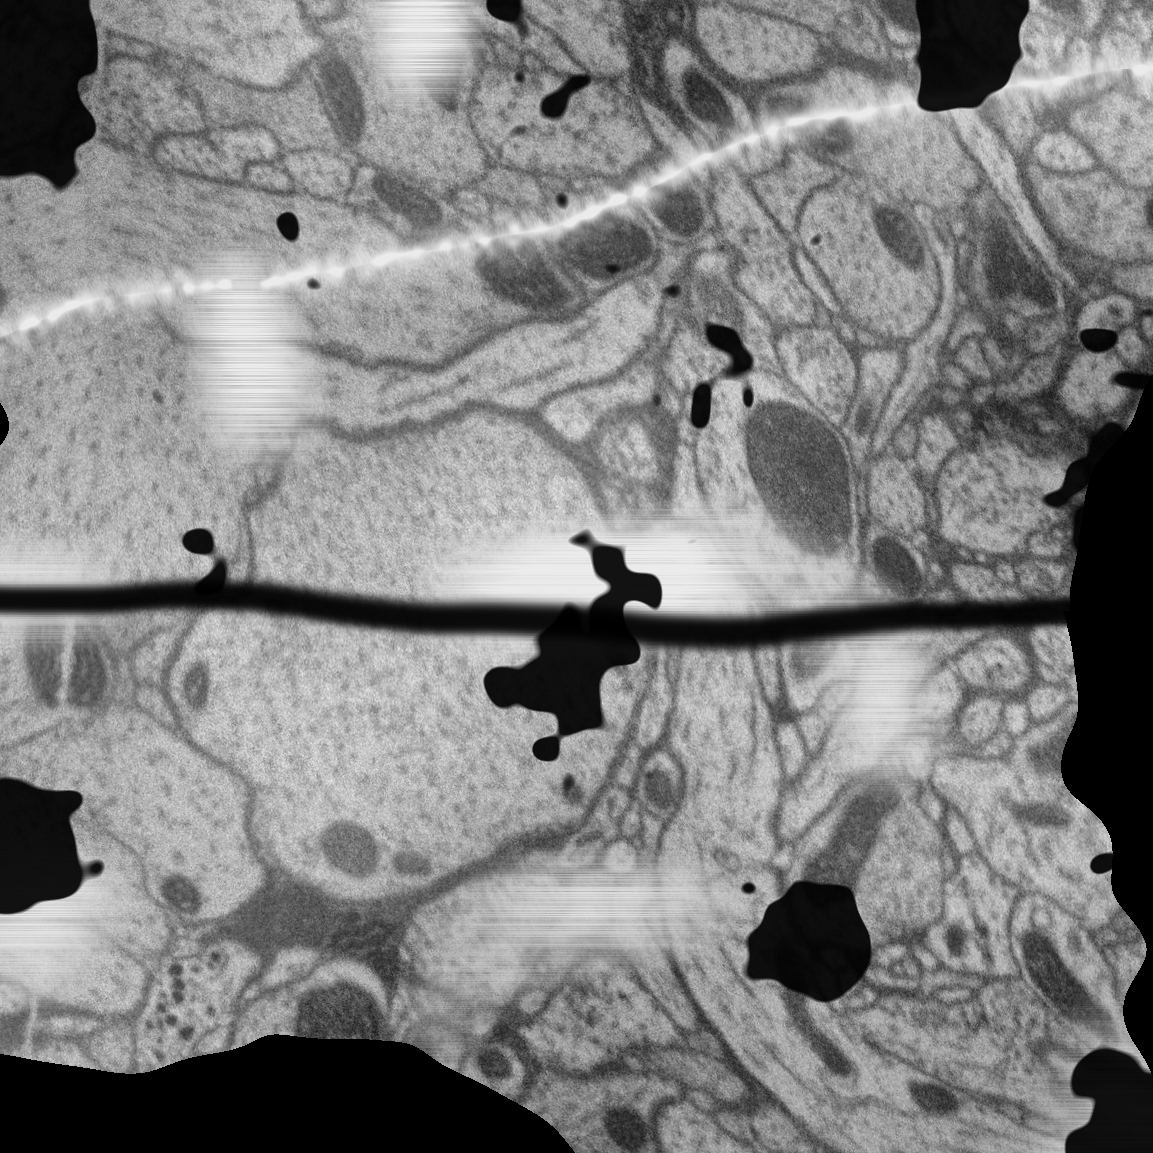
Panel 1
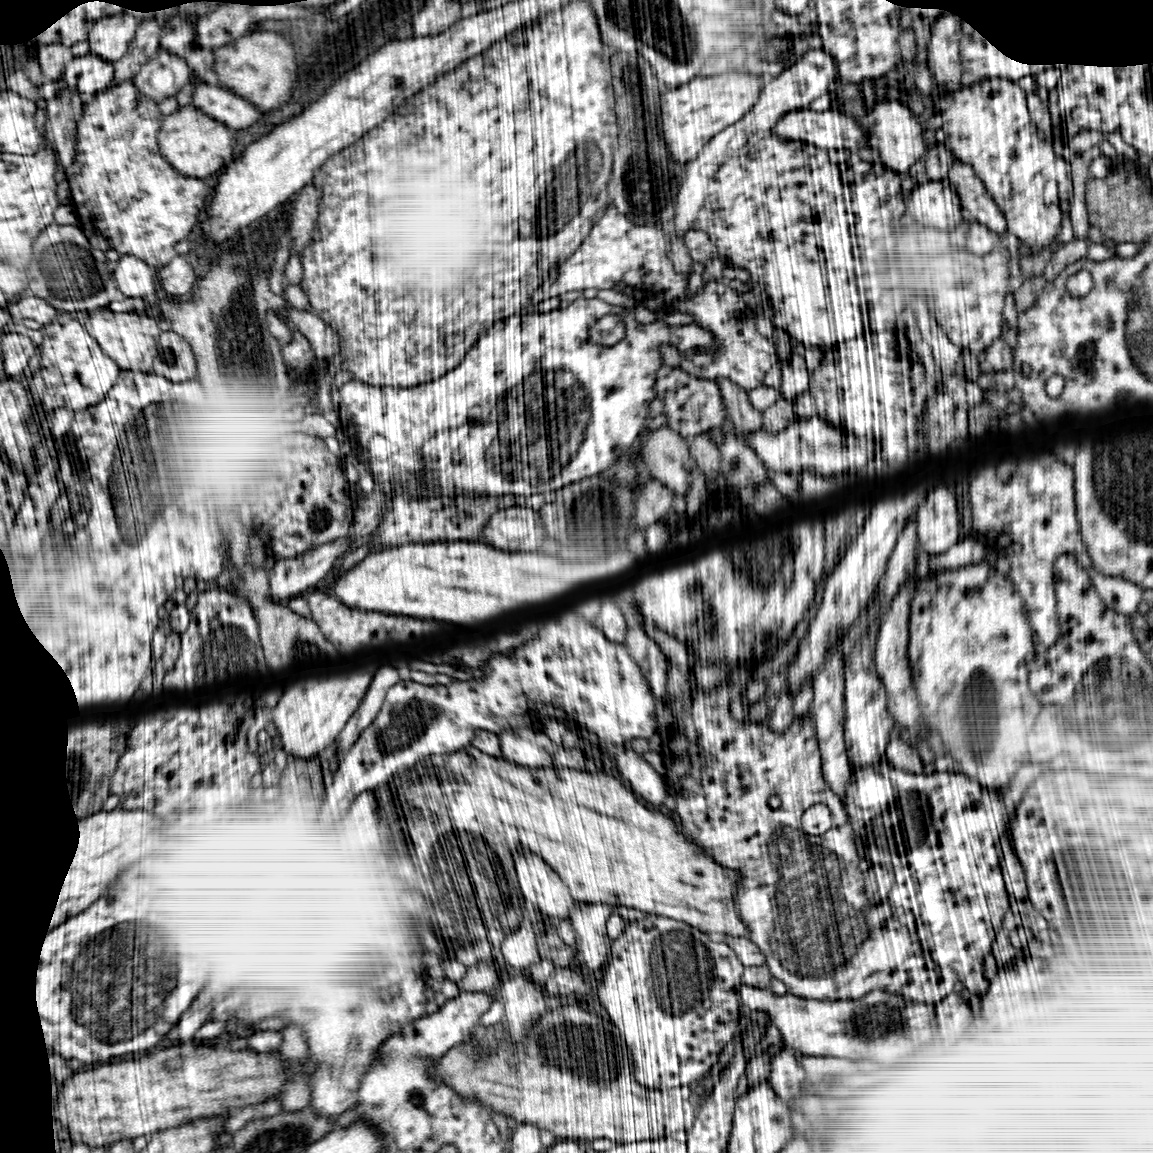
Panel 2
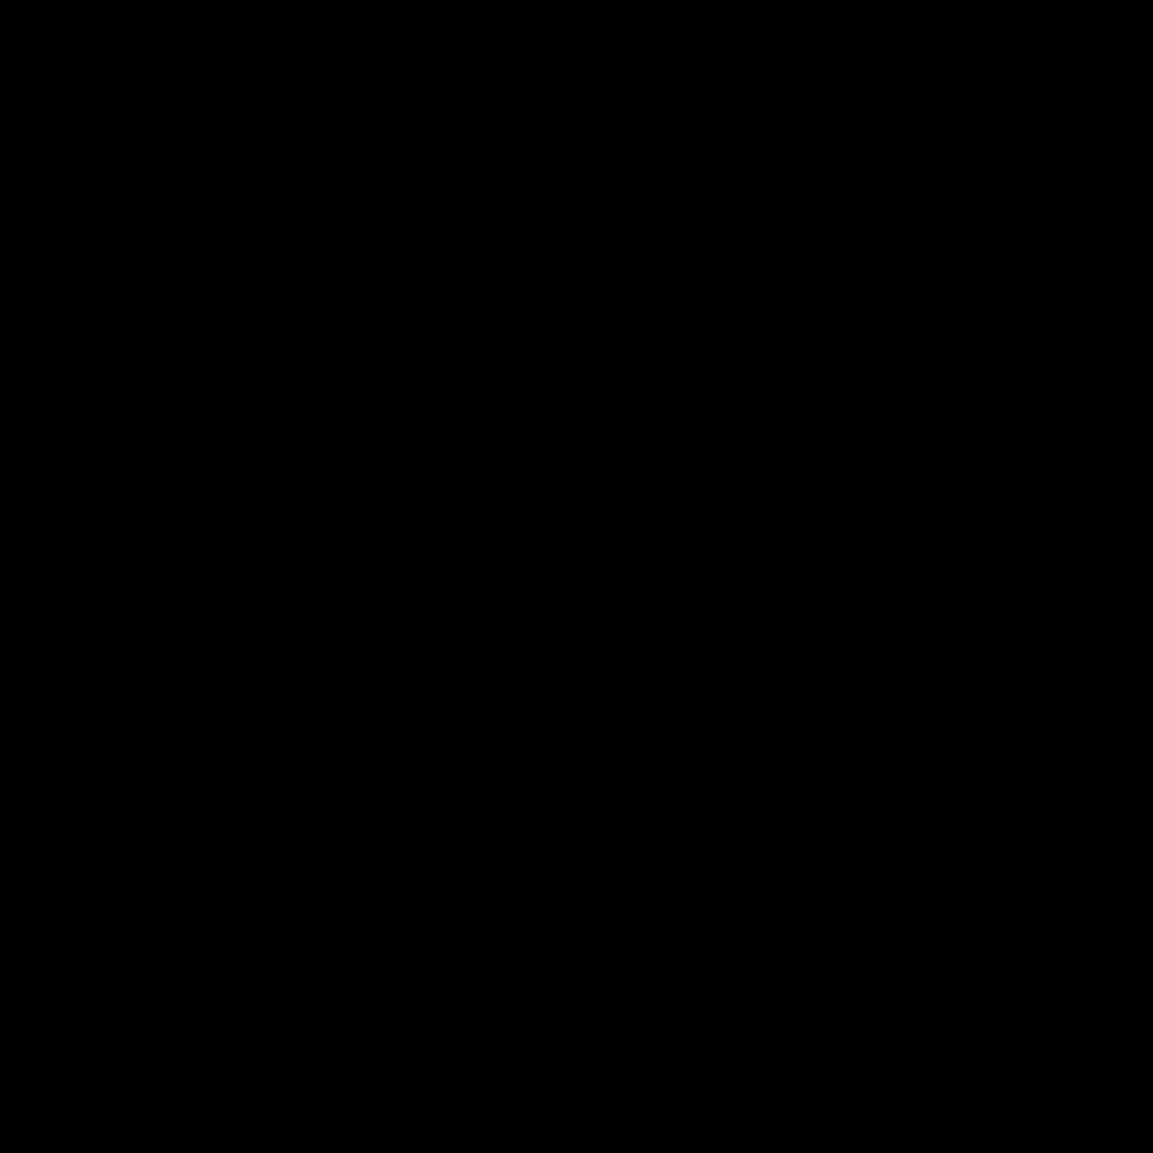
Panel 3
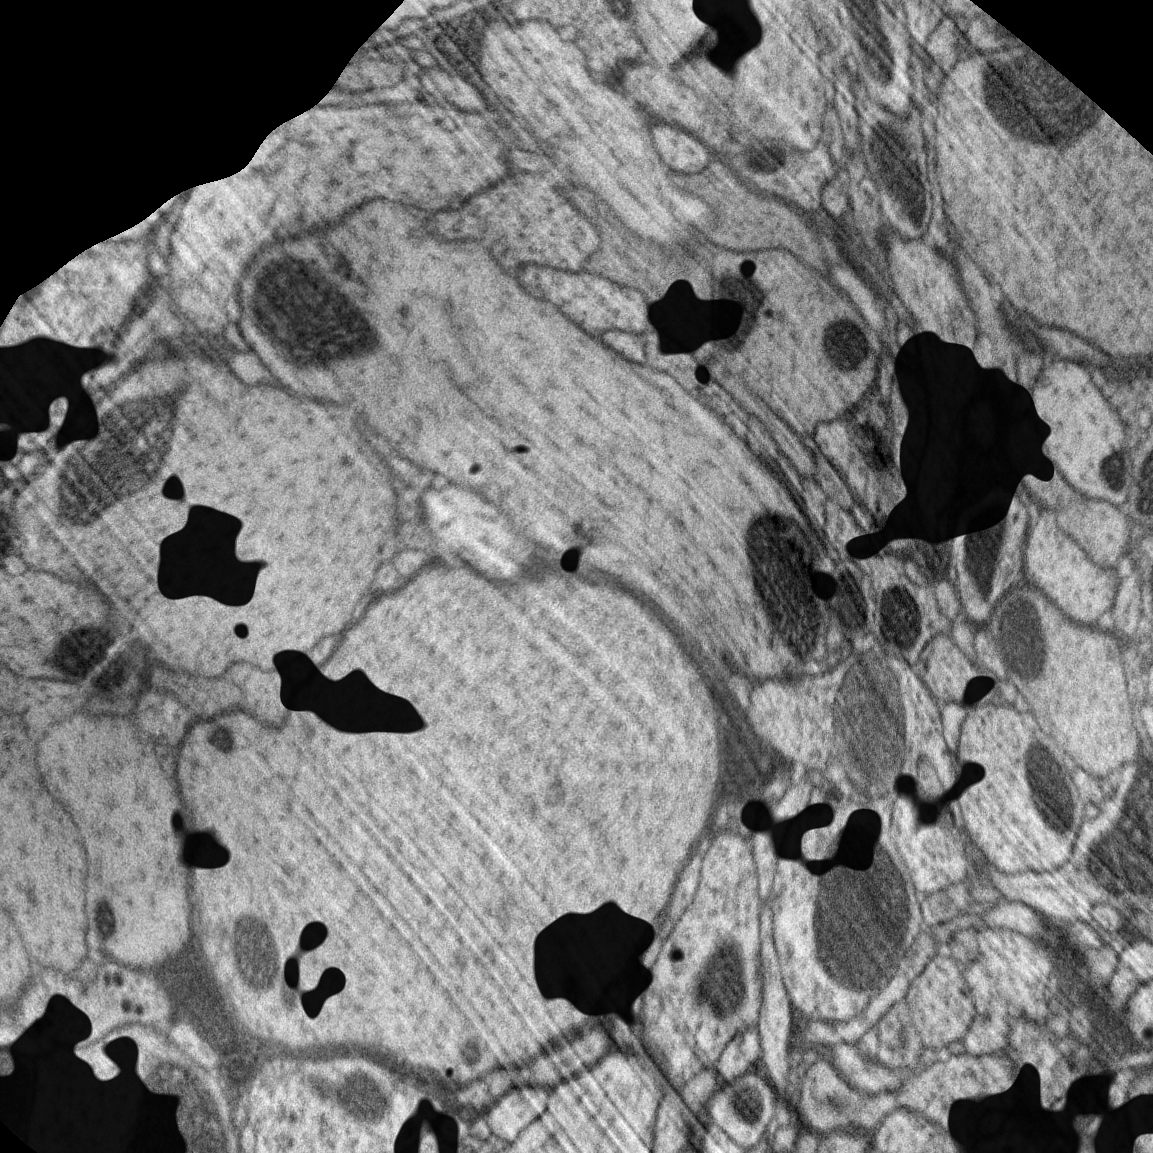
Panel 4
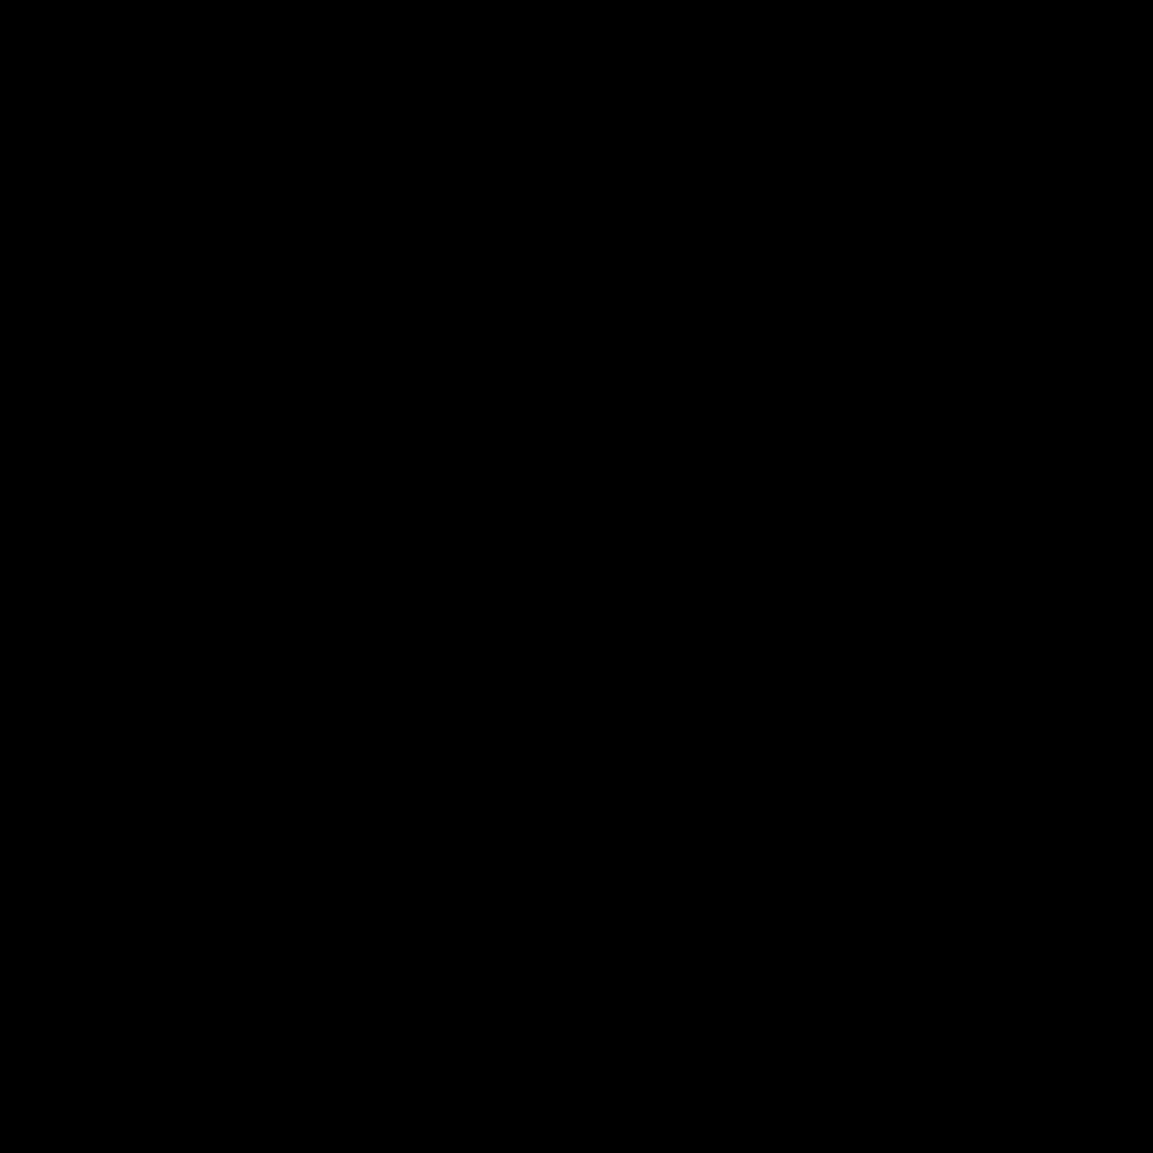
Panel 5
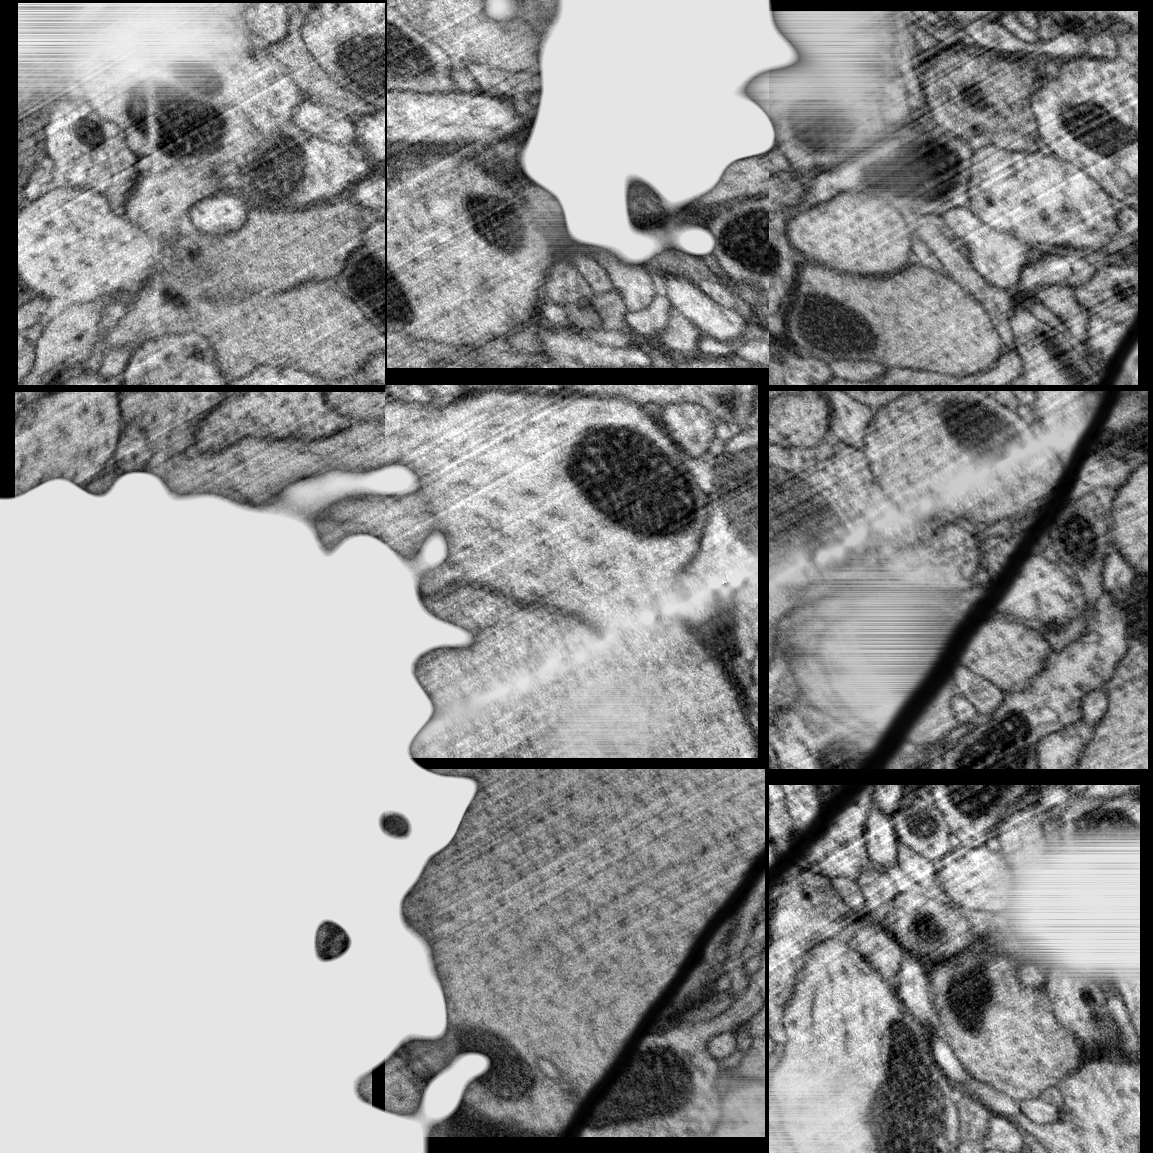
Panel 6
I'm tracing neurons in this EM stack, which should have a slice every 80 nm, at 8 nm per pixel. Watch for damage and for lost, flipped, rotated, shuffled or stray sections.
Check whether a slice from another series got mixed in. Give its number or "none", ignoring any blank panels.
2

